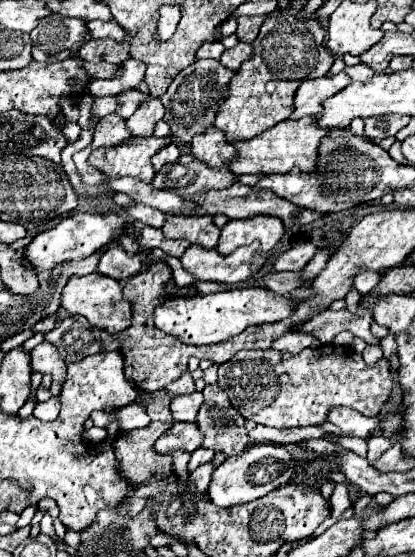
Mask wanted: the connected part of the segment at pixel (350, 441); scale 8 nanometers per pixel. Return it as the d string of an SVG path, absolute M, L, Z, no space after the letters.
M330 434L325 439L332 441L334 443L340 444L344 448L349 449L350 451L356 453L357 455L366 458L367 457L367 440L350 437L350 436L335 436Z

